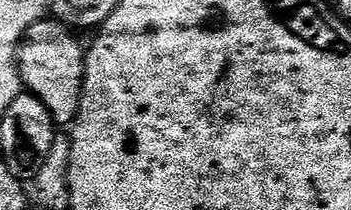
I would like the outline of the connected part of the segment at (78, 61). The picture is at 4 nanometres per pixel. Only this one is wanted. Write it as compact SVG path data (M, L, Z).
M56 18L35 22L25 32L25 39L19 49L21 83L28 95L39 98L51 114L54 125L72 125L77 118L83 78L85 77L86 49L79 46L77 36Z

